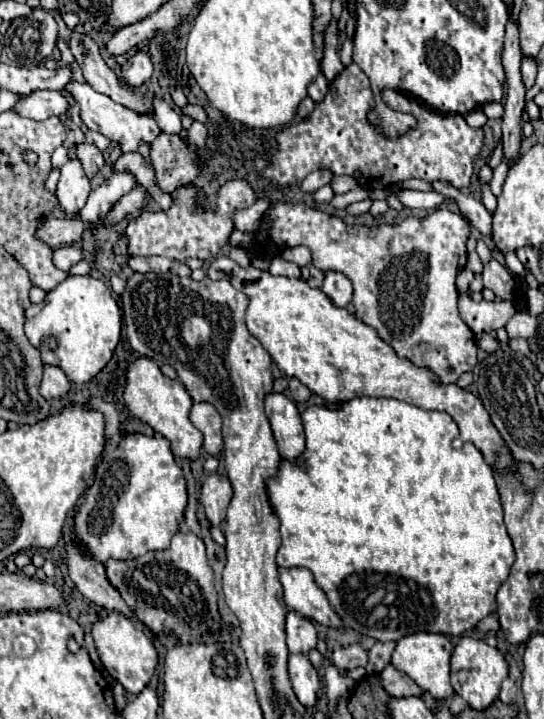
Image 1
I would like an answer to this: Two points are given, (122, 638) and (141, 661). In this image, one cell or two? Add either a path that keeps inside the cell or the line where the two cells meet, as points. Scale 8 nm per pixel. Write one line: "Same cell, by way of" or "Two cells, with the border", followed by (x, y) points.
Same cell, by way of (137, 649)

